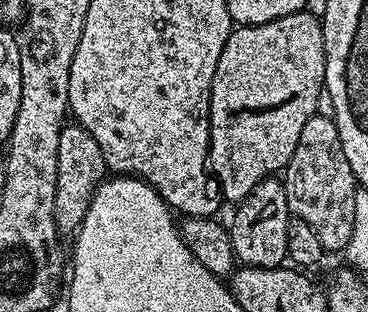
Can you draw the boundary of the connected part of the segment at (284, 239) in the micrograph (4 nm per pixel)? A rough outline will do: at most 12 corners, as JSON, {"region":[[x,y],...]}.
{"region":[[281,179],[261,180],[229,225],[247,268],[288,257],[288,198]]}

